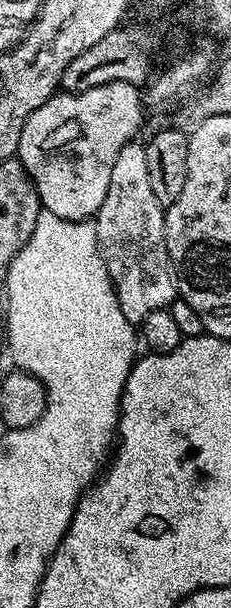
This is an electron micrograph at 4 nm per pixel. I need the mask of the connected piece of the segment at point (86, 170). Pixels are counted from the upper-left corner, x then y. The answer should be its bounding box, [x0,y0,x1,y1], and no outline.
[17,82,145,221]

